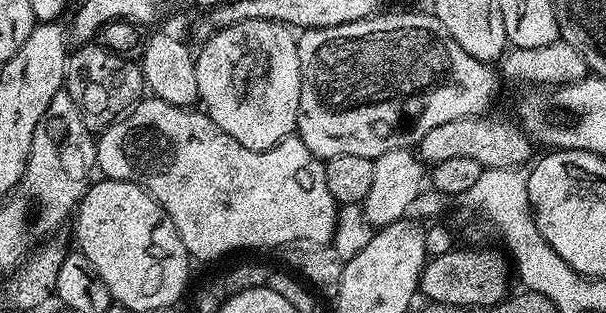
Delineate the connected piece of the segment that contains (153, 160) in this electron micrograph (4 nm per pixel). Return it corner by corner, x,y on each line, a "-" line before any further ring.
148,96
137,102
124,117
117,118
116,121
99,131
95,144
96,166
99,173
101,170
104,178
133,182
141,186
164,209
166,216
170,216
182,244
193,259
201,258
204,262
212,262
215,258
230,253
231,250
256,250
259,246
284,248
289,244
328,244
335,236
338,204
334,196
330,196
330,188
326,188
324,162
312,155
310,148
306,148
306,144
299,136
283,138
277,146
271,146
269,150
251,150
238,144
234,136
226,136
226,132
222,132
222,128
218,128
218,124
214,124
214,120
210,120
208,115
199,109
166,104
161,98

